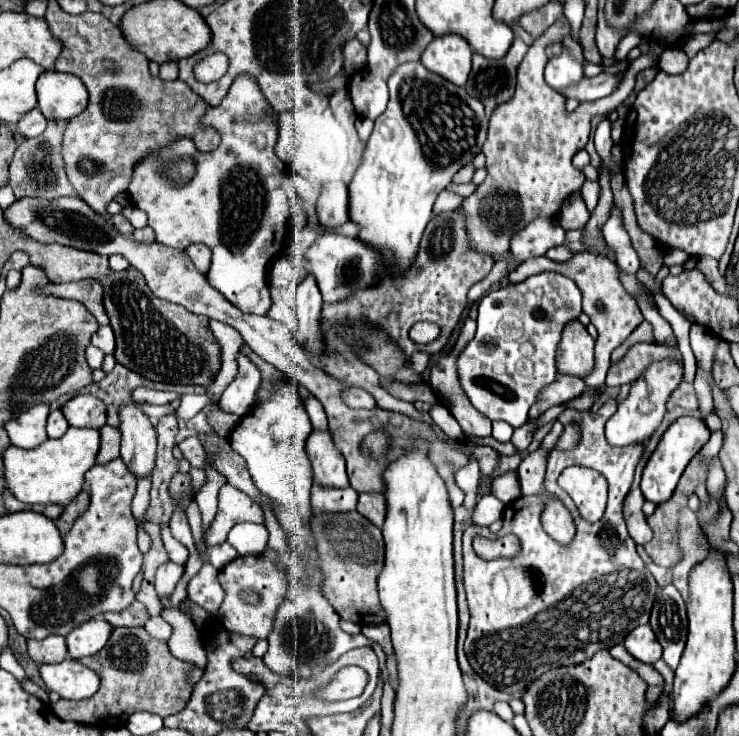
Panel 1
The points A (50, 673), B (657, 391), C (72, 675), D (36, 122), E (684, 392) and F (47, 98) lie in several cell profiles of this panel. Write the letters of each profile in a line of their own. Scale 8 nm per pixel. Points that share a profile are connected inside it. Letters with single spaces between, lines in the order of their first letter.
A C
B
D
E
F

